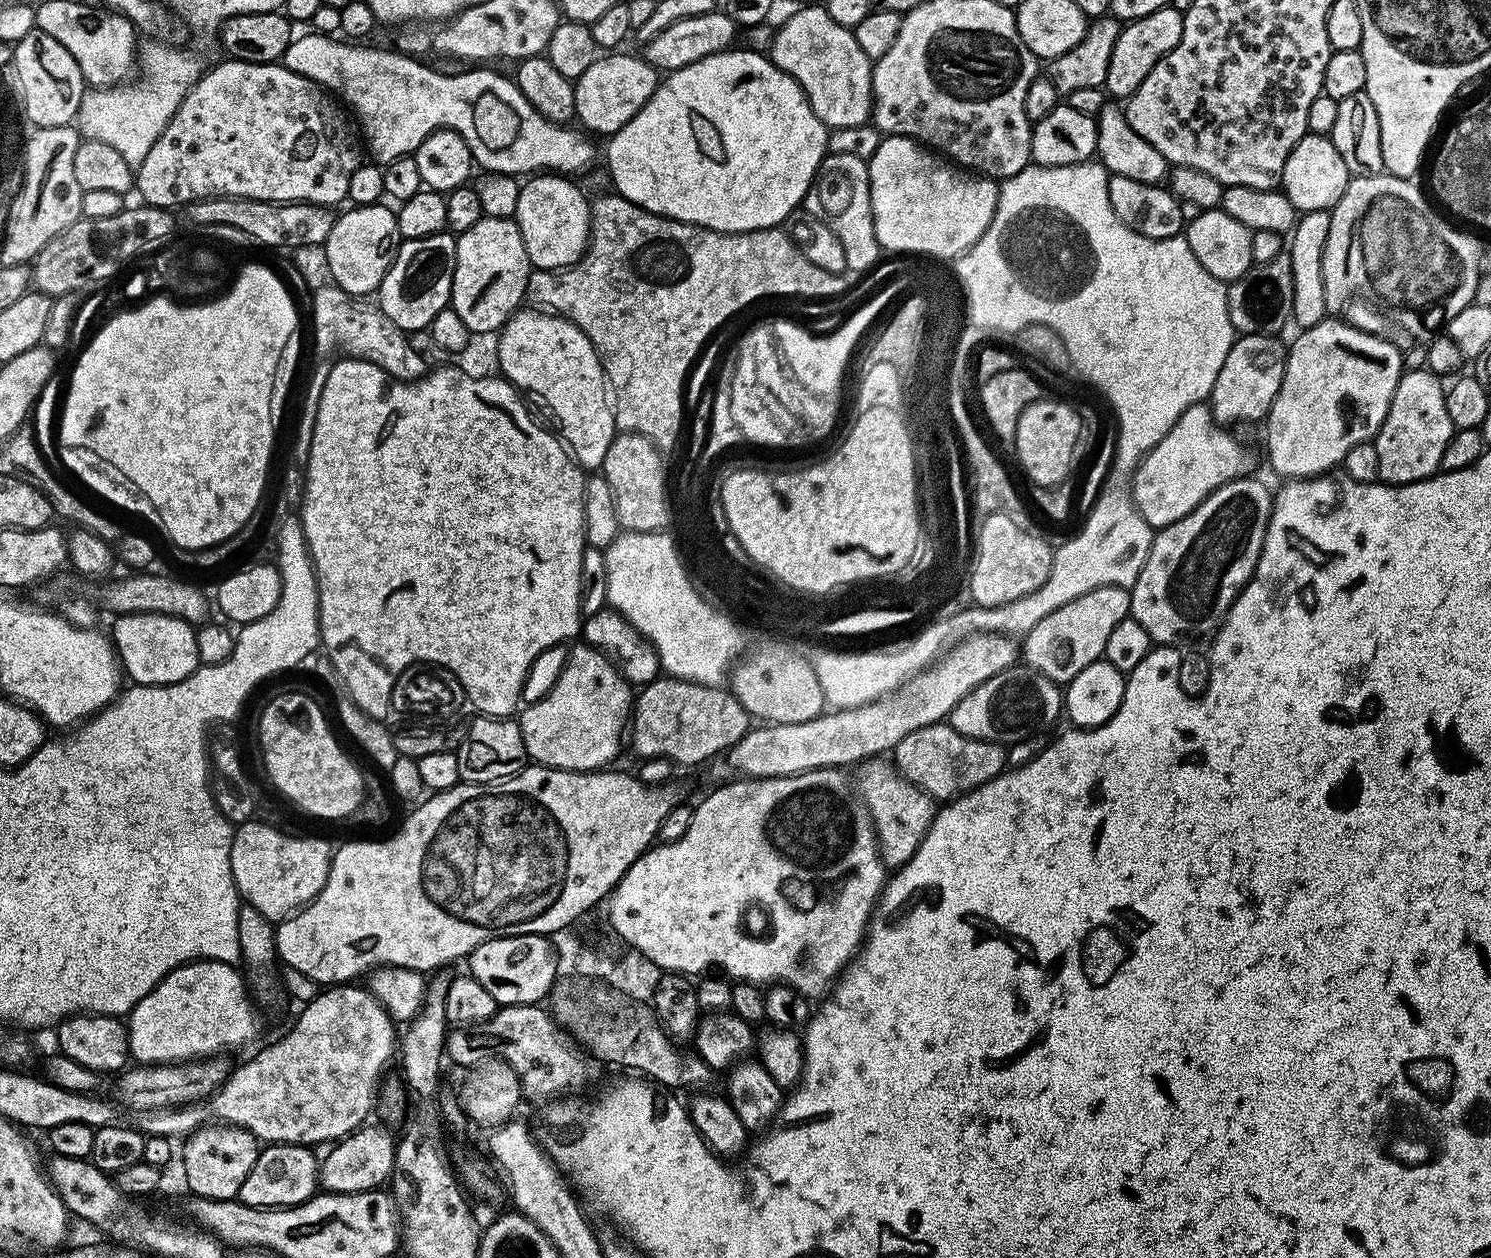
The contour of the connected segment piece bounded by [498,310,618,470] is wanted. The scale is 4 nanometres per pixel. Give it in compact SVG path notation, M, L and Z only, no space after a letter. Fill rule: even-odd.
M547 310L524 311L513 312L498 333L504 368L512 377L527 382L528 400L535 413L550 412L560 419L559 435L581 469L599 469L618 435L600 356L578 325ZM544 380L564 380L564 384L544 384Z

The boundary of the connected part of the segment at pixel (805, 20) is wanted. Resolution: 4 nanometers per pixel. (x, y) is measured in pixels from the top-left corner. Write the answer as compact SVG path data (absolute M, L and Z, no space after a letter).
M812 4L809 8L800 8L776 33L772 36L772 52L770 51L770 59L772 63L786 74L790 74L790 78L794 78L794 82L798 82L798 86L802 86L802 90L808 95L810 106L814 110L814 114L818 114L818 118L823 122L824 127L829 130L838 128L863 128L869 123L872 114L872 65L874 63L863 51L862 46L858 46L855 31L846 26L838 26L838 22L834 22L834 18L830 18L827 7Z

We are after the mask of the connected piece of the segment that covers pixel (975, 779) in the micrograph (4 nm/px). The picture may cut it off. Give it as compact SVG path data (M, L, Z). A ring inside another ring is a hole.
M948 722L922 726L907 734L896 745L894 756L896 771L937 802L966 796L993 780L1006 768L1006 748L1003 743L964 736L961 729L952 728Z

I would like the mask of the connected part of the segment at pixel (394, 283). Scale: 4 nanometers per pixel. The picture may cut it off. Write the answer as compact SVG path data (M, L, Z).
M445 230L430 238L401 239L396 257L378 289L378 307L386 318L409 334L427 329L438 310L449 307L456 265L456 236Z

